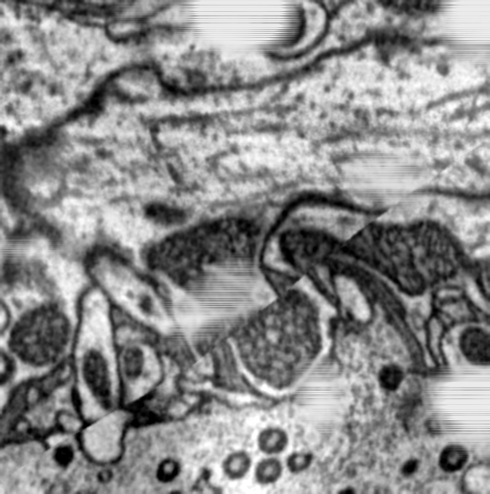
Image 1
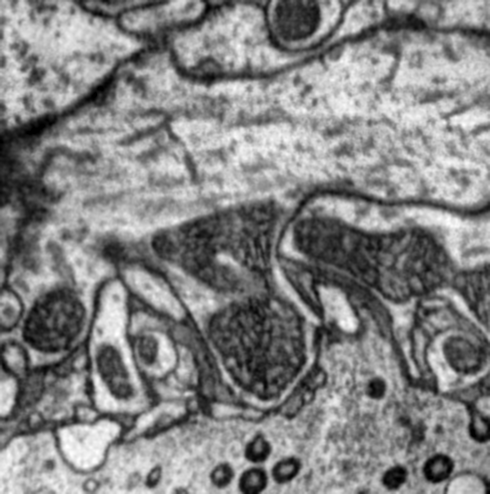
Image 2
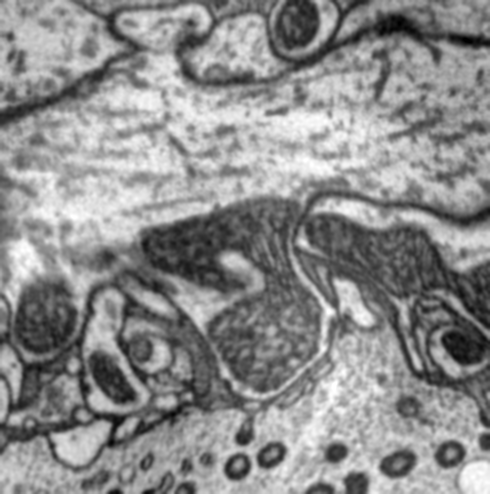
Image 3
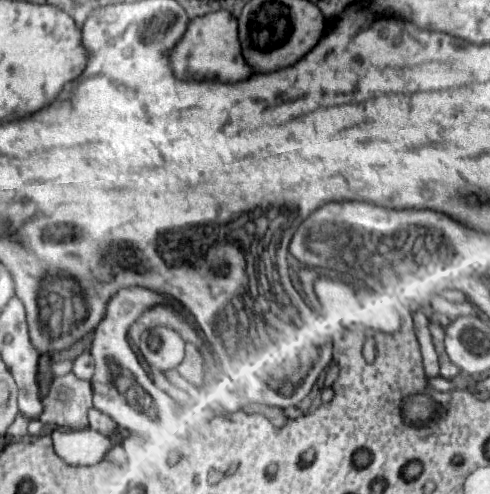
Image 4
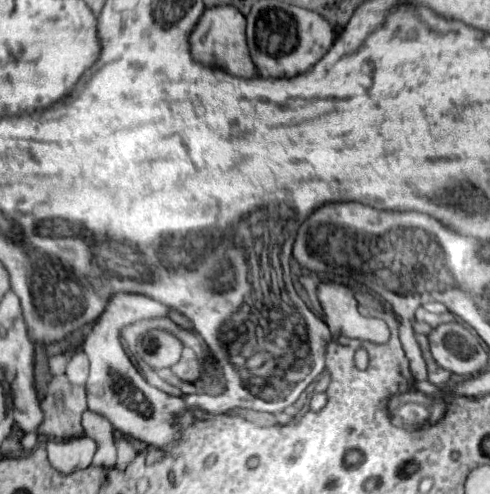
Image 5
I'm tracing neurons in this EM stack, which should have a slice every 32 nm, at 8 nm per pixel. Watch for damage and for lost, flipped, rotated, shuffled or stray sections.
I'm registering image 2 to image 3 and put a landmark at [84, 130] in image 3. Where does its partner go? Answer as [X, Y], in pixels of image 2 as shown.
[98, 137]

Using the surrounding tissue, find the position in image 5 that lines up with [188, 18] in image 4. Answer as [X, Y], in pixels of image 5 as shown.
[202, 3]

